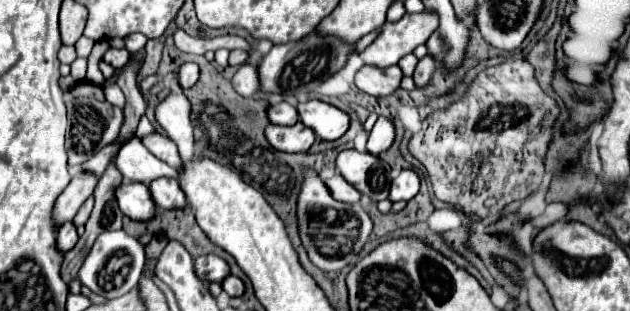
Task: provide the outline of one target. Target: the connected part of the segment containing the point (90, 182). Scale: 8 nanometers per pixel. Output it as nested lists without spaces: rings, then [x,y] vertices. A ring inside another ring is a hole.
[[[76,172],[70,180],[70,184],[66,186],[66,190],[58,196],[56,206],[54,206],[54,220],[60,226],[66,220],[72,220],[74,214],[78,212],[78,208],[84,204],[84,200],[88,196],[92,196],[94,188],[96,188],[96,180],[100,176],[92,174],[92,172]]]

